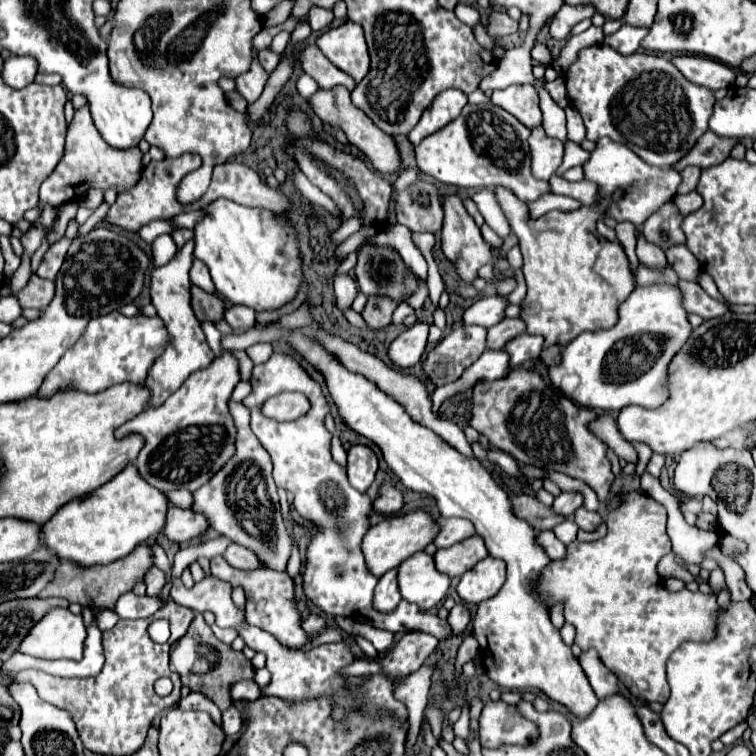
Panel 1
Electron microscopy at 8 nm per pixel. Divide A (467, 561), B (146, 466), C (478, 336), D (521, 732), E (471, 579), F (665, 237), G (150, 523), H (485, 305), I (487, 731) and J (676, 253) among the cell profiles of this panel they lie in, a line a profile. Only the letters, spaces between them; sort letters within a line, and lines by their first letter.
A
B
C
D I
E
F
G
H
J

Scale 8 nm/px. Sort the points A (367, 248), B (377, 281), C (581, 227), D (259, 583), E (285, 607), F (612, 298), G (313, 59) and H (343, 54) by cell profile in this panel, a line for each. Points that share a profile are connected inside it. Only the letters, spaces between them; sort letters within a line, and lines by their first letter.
A B
C F
D E
G
H

